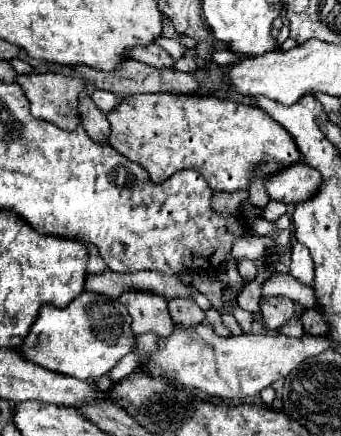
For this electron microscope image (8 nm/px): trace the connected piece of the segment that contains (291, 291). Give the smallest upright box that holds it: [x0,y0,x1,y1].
[261,272,316,309]

